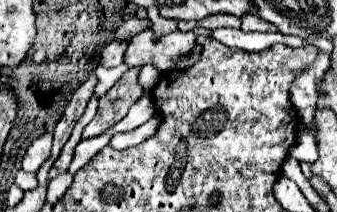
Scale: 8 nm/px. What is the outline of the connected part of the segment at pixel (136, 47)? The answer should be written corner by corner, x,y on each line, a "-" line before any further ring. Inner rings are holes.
151,29
134,35
129,41
124,54
124,61
129,68
151,64
160,73
176,68
175,62
183,57
183,53
191,53
196,45
196,36
175,31
165,35
163,39
154,39

